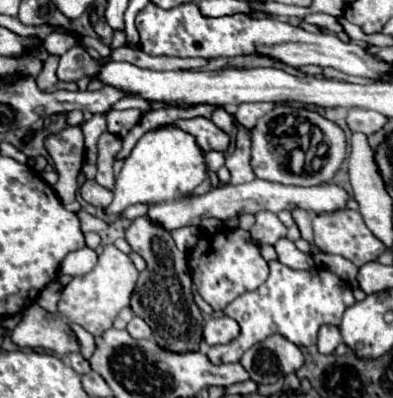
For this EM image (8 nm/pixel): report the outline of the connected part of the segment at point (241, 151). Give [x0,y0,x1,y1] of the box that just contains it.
[226,128,256,184]

